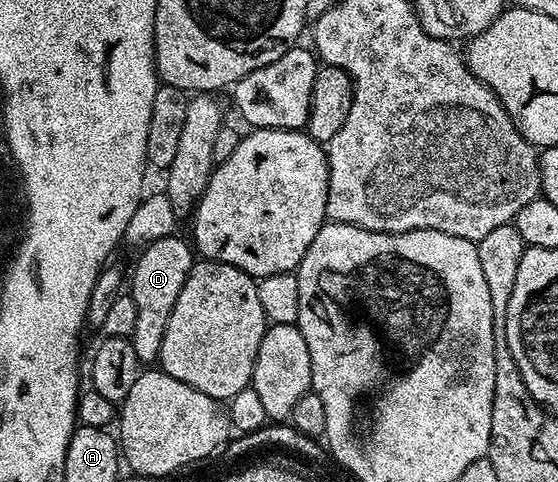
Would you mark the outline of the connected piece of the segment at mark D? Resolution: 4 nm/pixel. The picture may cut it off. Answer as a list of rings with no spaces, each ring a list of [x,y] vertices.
[[[172,234],[144,244],[140,248],[141,256],[133,267],[131,294],[135,301],[135,309],[139,309],[139,313],[131,340],[141,365],[153,365],[160,360],[163,333],[167,333],[167,321],[171,317],[171,309],[175,309],[175,301],[179,301],[179,293],[195,262],[194,248],[186,240],[185,244],[183,240],[177,238],[176,234]]]

